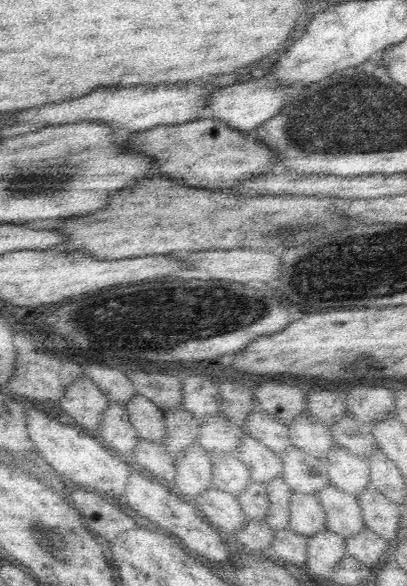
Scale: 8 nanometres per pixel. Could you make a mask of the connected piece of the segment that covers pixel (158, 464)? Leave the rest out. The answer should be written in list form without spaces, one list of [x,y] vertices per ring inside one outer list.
[[[137,437],[131,461],[133,464],[137,464],[139,468],[147,470],[149,476],[161,480],[163,484],[169,484],[169,482],[173,484],[176,471],[174,458],[161,443]]]

